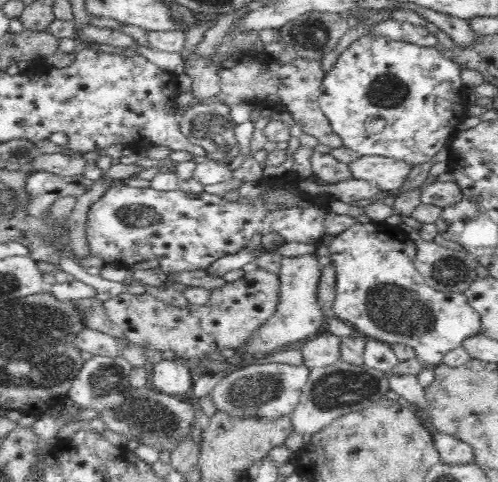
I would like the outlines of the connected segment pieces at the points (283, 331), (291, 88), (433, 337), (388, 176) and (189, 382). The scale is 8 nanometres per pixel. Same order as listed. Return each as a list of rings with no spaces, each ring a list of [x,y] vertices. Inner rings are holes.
[[[312,253],[296,257],[283,257],[279,279],[281,282],[279,304],[275,314],[248,338],[242,348],[236,348],[235,360],[244,357],[266,356],[279,351],[287,345],[299,344],[323,332],[324,313],[319,310],[316,290],[320,280],[320,266]]]
[[[298,57],[289,64],[264,62],[264,66],[236,65],[231,69],[222,68],[218,74],[221,91],[216,100],[229,106],[247,102],[259,108],[272,108],[276,106],[276,102],[282,102],[303,133],[311,134],[318,138],[319,144],[326,144],[332,149],[342,147],[343,140],[334,132],[331,122],[319,107],[321,86],[325,77],[320,64],[318,60],[310,61]]]
[[[373,222],[371,224],[358,223],[356,226],[352,226],[352,228],[348,228],[348,230],[344,230],[344,232],[338,235],[338,238],[330,244],[327,255],[331,261],[330,265],[334,266],[337,280],[337,293],[331,313],[335,314],[335,317],[340,321],[348,324],[351,328],[366,335],[368,338],[376,339],[388,343],[389,345],[401,344],[412,347],[415,350],[416,359],[422,361],[422,369],[436,368],[439,364],[443,363],[444,357],[451,350],[462,346],[466,338],[481,332],[481,317],[472,309],[464,293],[438,291],[426,284],[422,274],[415,269],[417,245],[414,242],[414,237],[415,236],[410,235],[406,231],[402,231],[400,227],[389,226],[386,223],[378,222]]]
[[[361,156],[350,163],[353,178],[368,181],[380,191],[394,193],[400,191],[405,185],[414,164],[391,159],[383,156]]]
[[[164,359],[157,362],[152,374],[154,390],[169,395],[191,398],[193,385],[196,381],[191,373],[192,370],[175,361]]]

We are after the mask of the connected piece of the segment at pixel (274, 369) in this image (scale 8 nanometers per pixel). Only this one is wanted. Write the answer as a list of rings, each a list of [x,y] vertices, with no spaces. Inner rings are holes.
[[[274,362],[254,363],[232,371],[219,381],[206,394],[206,397],[210,397],[216,410],[228,413],[232,419],[258,417],[264,421],[275,421],[294,412],[309,379],[310,371],[311,368],[306,365],[296,366]]]

